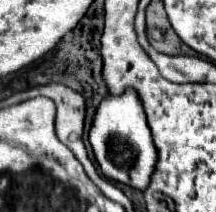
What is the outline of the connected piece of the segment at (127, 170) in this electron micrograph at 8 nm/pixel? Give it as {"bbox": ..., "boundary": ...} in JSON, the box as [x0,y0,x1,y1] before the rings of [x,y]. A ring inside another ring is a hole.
{"bbox":[88,89,156,191],"boundary":[[[126,89],[122,95],[106,95],[96,107],[94,121],[88,133],[96,161],[108,179],[126,183],[144,191],[150,183],[150,175],[156,165],[156,149],[146,123],[142,101],[134,89]]]}

